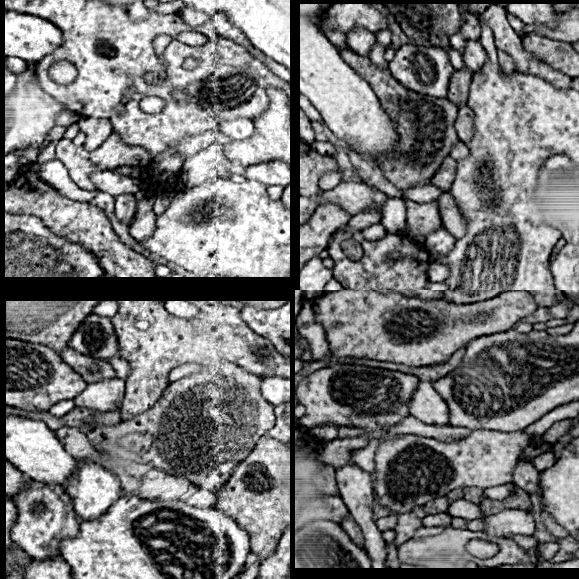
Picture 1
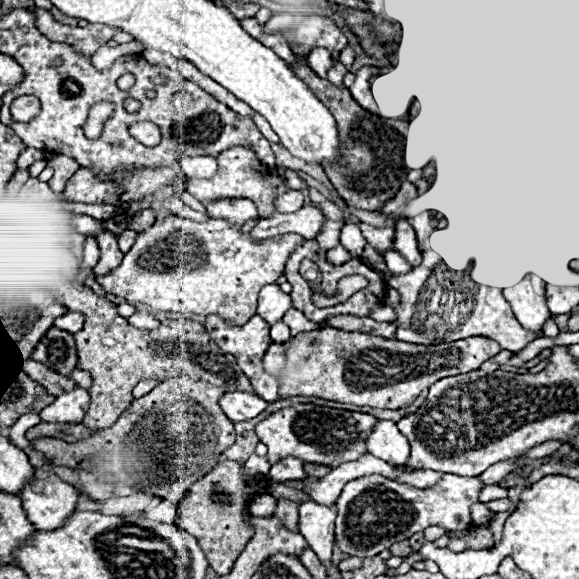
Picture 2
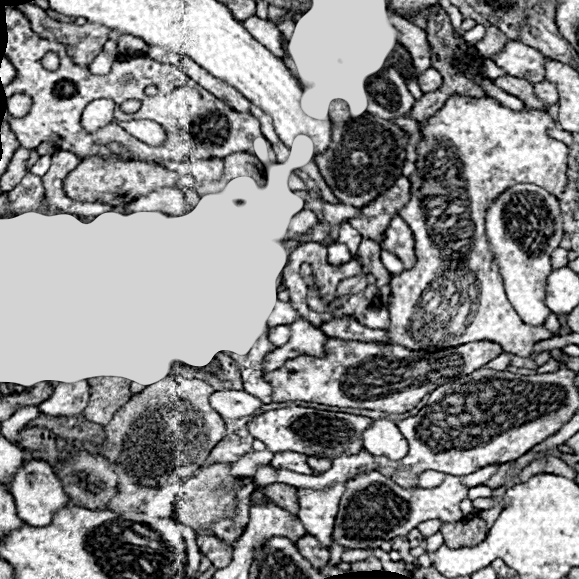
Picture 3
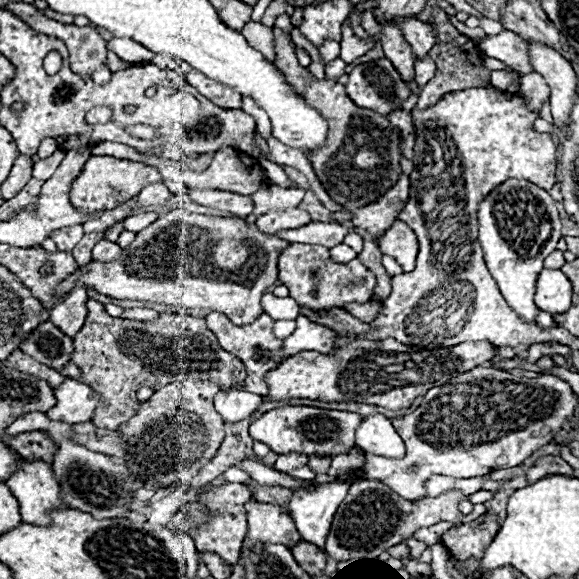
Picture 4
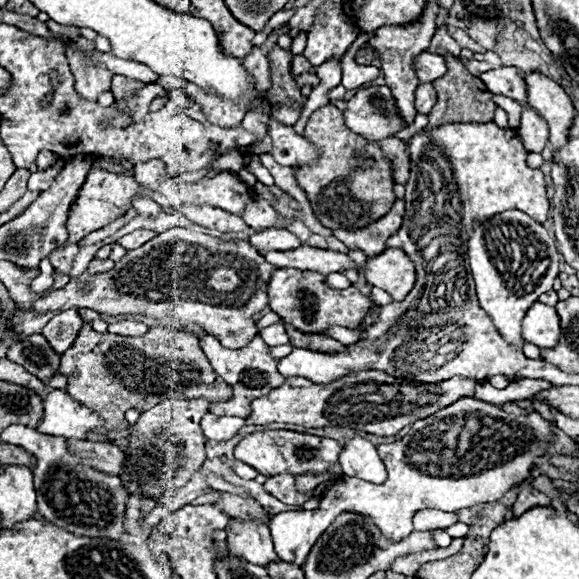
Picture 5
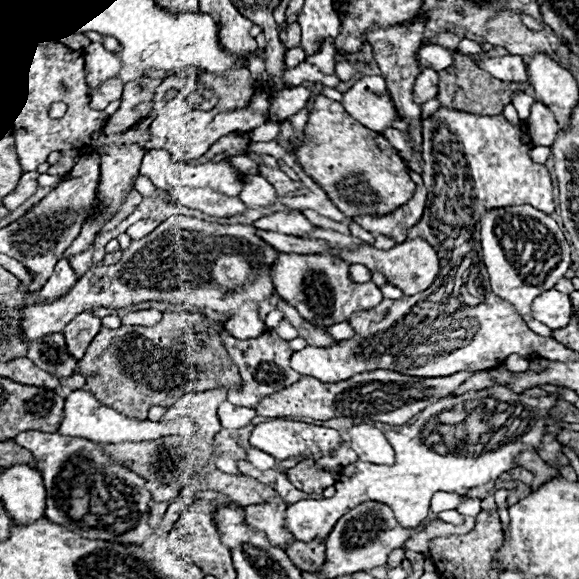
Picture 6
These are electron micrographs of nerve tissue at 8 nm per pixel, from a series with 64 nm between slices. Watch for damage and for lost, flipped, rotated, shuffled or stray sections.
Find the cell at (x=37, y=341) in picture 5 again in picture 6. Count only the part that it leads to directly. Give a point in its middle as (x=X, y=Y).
(x=52, y=354)

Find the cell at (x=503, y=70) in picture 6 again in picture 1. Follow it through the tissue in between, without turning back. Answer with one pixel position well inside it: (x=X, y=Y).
(x=573, y=25)

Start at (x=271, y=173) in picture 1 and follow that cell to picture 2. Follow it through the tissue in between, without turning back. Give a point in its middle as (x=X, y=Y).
(x=239, y=212)

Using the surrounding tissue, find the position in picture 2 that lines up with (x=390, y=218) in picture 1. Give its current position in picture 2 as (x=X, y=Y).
(x=350, y=242)

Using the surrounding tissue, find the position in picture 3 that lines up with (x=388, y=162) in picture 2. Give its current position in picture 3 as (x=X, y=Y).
(x=384, y=161)

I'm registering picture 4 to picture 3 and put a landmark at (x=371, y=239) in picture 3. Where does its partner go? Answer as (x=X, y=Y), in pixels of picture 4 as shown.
(x=375, y=242)

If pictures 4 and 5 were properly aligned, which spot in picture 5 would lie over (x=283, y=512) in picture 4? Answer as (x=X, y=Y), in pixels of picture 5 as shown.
(x=266, y=535)

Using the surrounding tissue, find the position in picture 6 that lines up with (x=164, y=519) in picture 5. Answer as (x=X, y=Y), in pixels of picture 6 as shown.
(x=183, y=512)

